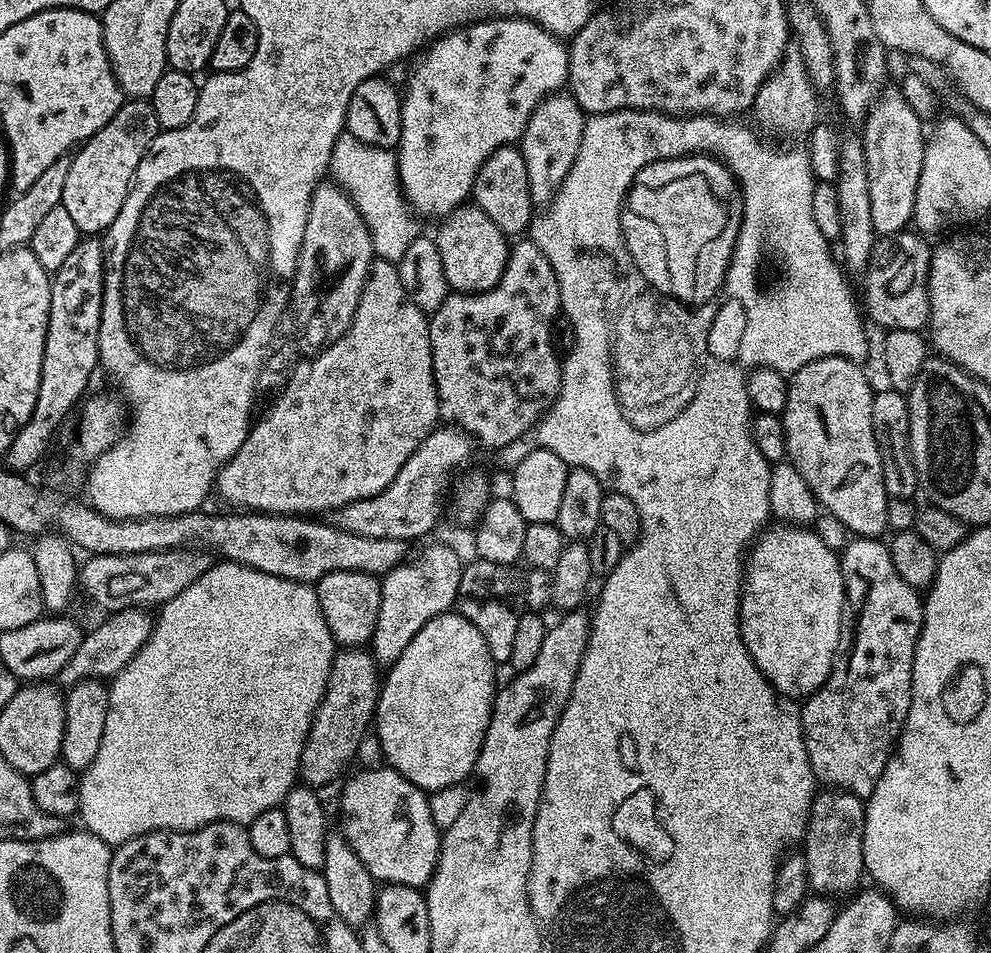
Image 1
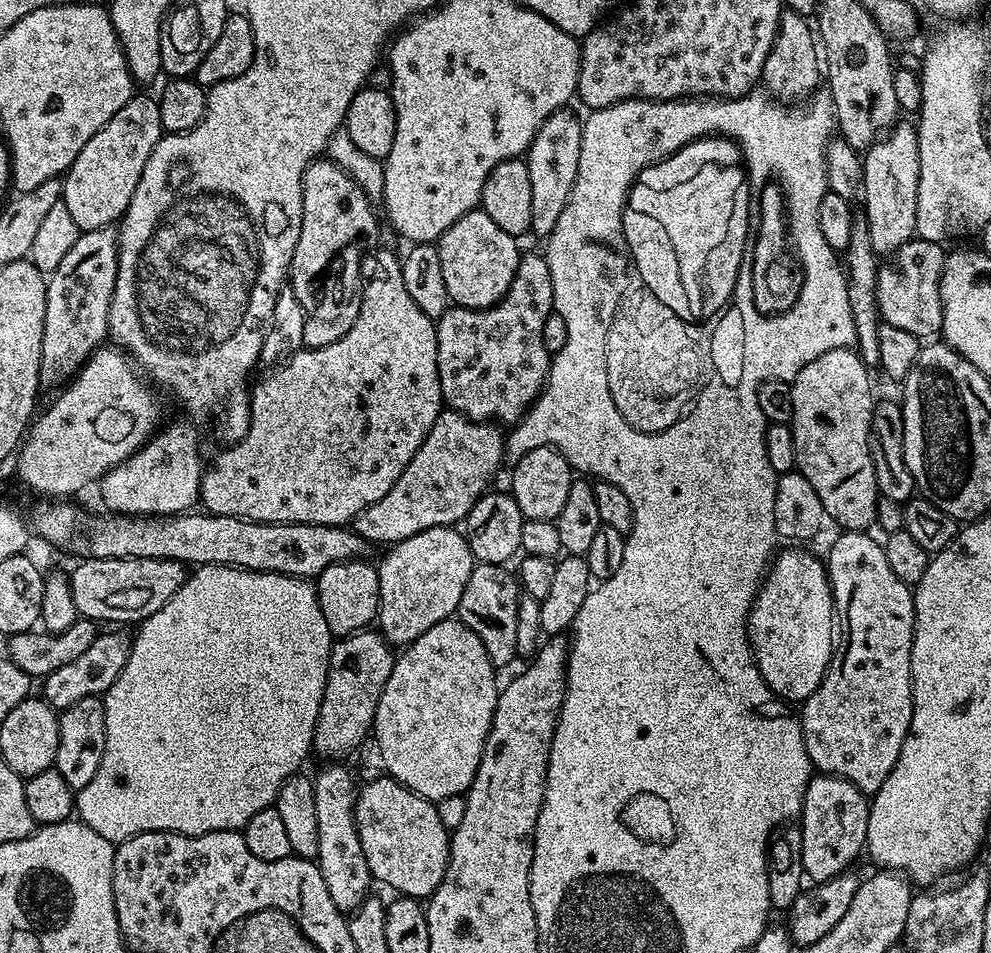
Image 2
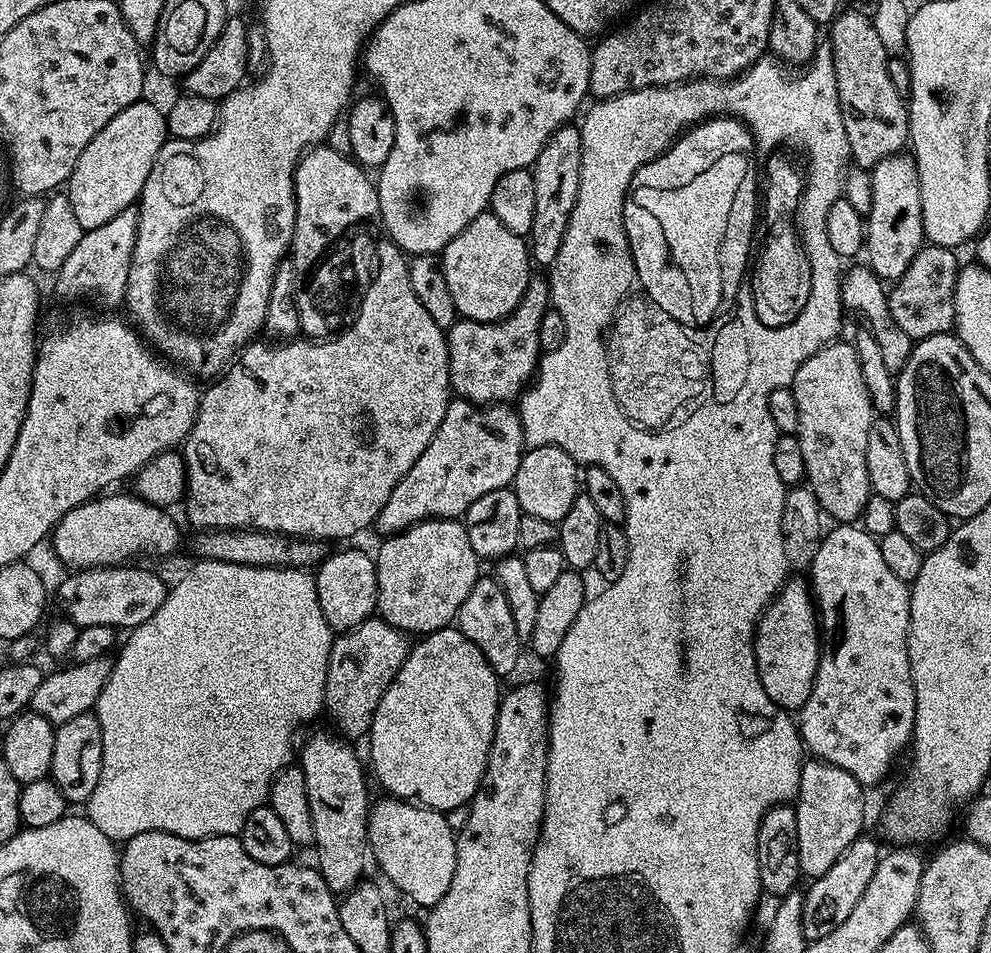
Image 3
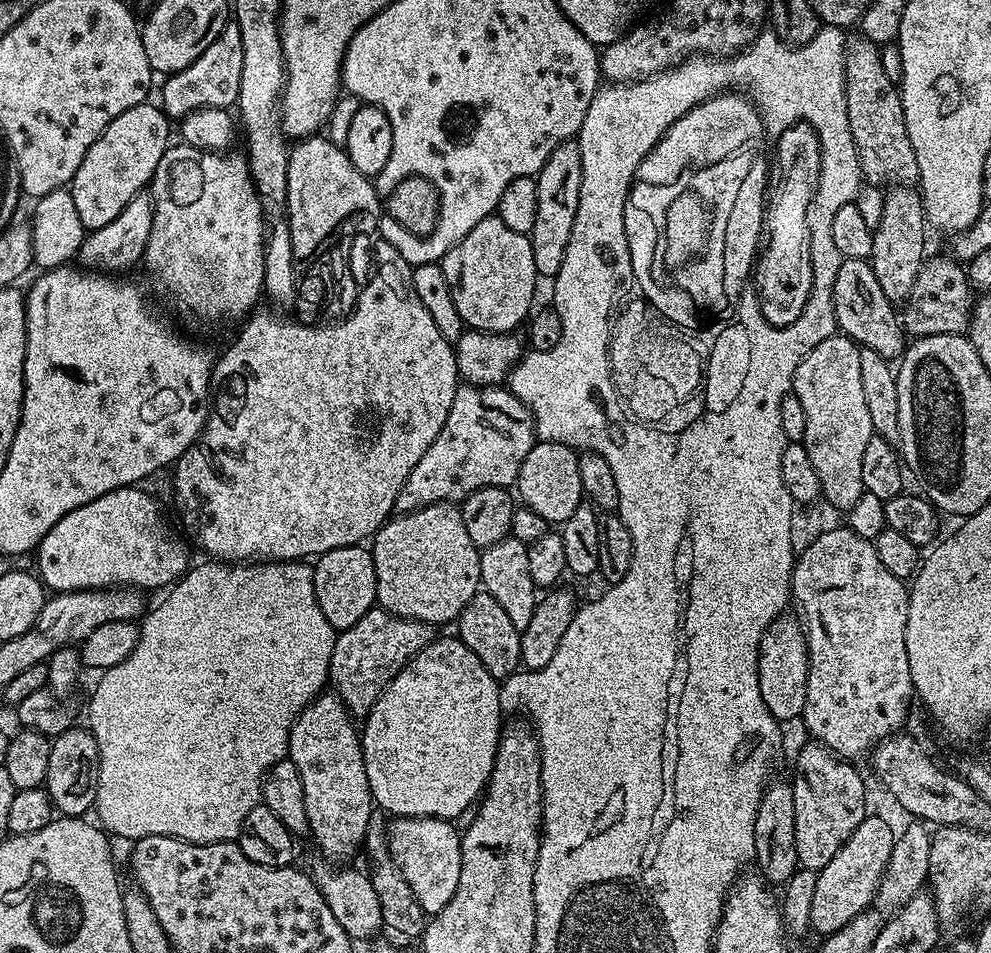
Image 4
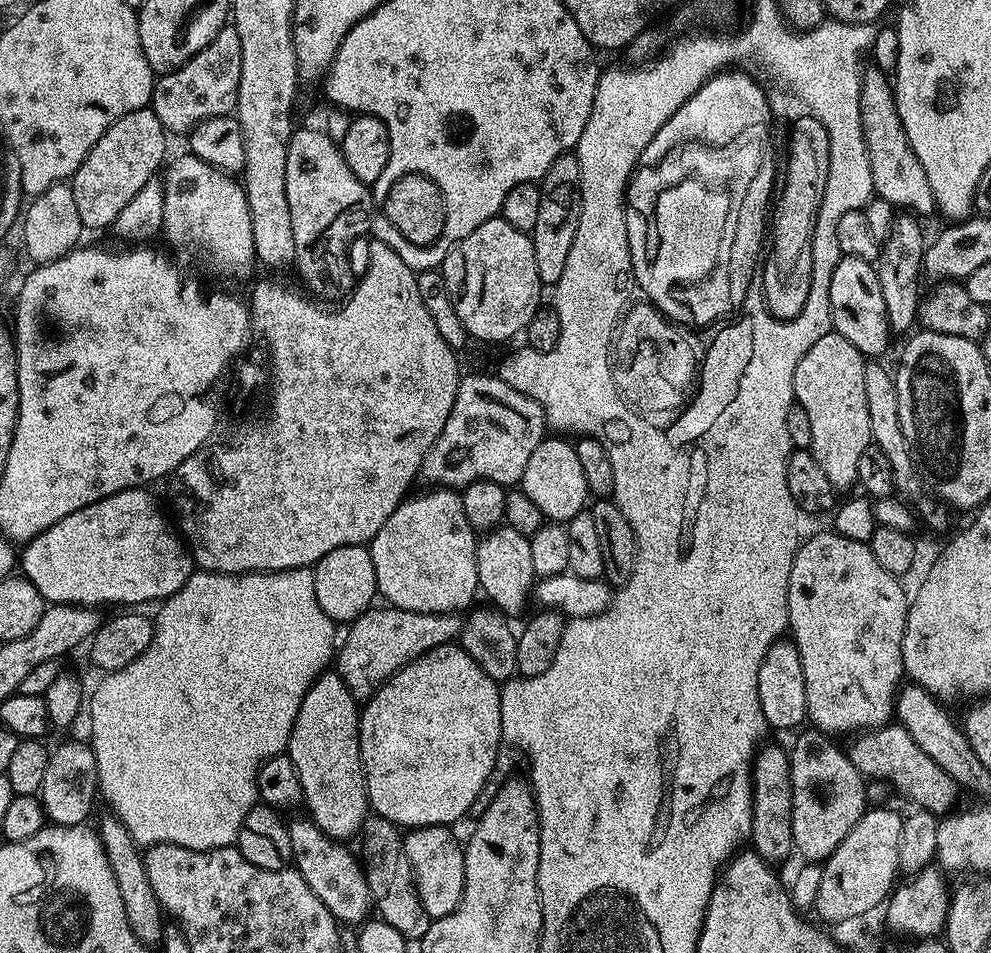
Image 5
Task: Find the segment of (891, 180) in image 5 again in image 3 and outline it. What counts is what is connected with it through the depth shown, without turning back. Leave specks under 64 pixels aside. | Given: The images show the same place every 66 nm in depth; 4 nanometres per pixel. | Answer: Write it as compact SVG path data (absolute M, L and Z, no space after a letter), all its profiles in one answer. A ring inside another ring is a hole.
M841 11L832 21L826 32L826 40L834 58L834 74L838 78L838 98L842 106L842 122L846 126L847 155L857 168L869 170L882 162L882 158L903 153L909 147L908 139L908 106L905 97L894 90L894 82L890 82L888 47L878 38L878 30L872 25L872 16L863 16L860 12Z

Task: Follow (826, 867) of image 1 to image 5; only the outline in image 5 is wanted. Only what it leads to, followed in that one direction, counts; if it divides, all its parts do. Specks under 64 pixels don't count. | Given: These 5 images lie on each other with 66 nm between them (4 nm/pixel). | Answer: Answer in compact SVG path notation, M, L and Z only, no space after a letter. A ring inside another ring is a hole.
M819 730L812 732L801 731L796 745L790 748L790 782L792 783L792 842L797 853L804 855L808 862L823 862L827 860L834 850L854 830L858 818L866 811L866 780L860 771L850 762L847 751L835 744L831 735Z

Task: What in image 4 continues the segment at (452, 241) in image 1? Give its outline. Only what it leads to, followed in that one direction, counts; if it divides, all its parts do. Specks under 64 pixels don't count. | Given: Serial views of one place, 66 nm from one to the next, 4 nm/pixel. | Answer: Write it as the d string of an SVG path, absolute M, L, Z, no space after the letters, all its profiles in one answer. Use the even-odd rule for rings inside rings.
M499 215L486 217L462 242L458 242L444 256L442 261L446 270L446 282L450 282L450 294L454 294L454 306L458 306L458 314L469 329L478 332L516 332L529 319L533 311L532 299L536 296L536 267L534 266L534 250L532 241L525 233L510 230Z

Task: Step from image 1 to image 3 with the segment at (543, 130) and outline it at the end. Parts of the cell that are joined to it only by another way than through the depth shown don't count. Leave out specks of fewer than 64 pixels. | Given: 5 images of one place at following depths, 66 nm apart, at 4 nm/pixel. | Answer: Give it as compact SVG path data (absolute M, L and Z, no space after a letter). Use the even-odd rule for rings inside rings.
M569 122L559 128L542 146L542 154L538 154L535 164L530 171L534 178L534 226L530 233L530 256L544 266L550 266L558 258L558 250L562 246L562 238L566 234L566 226L570 222L570 214L576 205L580 189L580 167L582 166L582 138L579 127Z

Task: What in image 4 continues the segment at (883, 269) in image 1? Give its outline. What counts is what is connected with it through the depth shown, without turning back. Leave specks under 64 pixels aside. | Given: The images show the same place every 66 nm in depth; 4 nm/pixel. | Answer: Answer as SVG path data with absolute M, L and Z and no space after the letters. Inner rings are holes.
M948 254L936 256L933 260L932 257L925 259L924 263L920 265L920 273L914 282L914 290L910 290L908 299L902 308L902 323L905 333L912 338L933 336L934 334L959 336L967 333L968 325L972 319L972 305L974 303L974 296L971 294L973 295L970 291L968 274L961 261Z

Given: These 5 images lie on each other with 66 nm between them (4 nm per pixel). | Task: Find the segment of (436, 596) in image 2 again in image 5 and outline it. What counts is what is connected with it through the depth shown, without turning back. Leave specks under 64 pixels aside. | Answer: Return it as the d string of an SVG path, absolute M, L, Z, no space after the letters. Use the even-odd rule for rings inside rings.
M439 486L424 491L428 492L422 493L421 496L414 497L415 495L413 495L411 498L405 498L396 507L394 514L390 514L390 518L386 518L386 522L382 522L382 530L378 530L378 534L374 534L374 538L370 542L370 551L372 561L374 562L374 574L376 575L376 590L381 597L385 596L388 599L385 601L394 608L410 610L411 612L454 612L460 614L473 607L474 601L472 599L478 596L480 592L478 562L476 561L478 533L476 529L470 526L470 522L466 522L466 509L462 507L462 495L459 491Z

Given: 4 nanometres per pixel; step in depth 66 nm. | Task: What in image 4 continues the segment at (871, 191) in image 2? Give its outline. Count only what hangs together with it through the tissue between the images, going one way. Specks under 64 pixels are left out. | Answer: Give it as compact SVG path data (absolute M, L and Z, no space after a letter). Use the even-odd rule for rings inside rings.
M912 186L889 187L884 193L882 222L872 233L870 263L874 278L878 278L878 286L882 286L882 294L886 294L886 298L894 306L903 305L907 301L910 290L914 290L920 265L926 259L924 228L926 229L924 201L919 191Z

